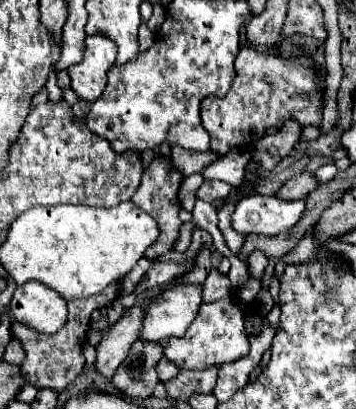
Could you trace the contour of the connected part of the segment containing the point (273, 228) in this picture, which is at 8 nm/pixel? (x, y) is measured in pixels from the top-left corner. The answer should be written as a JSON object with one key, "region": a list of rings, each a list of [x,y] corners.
{"region":[[[255,192],[239,200],[231,216],[231,226],[243,236],[253,232],[281,234],[297,224],[303,210],[303,200],[283,200],[277,196],[261,196]]]}

